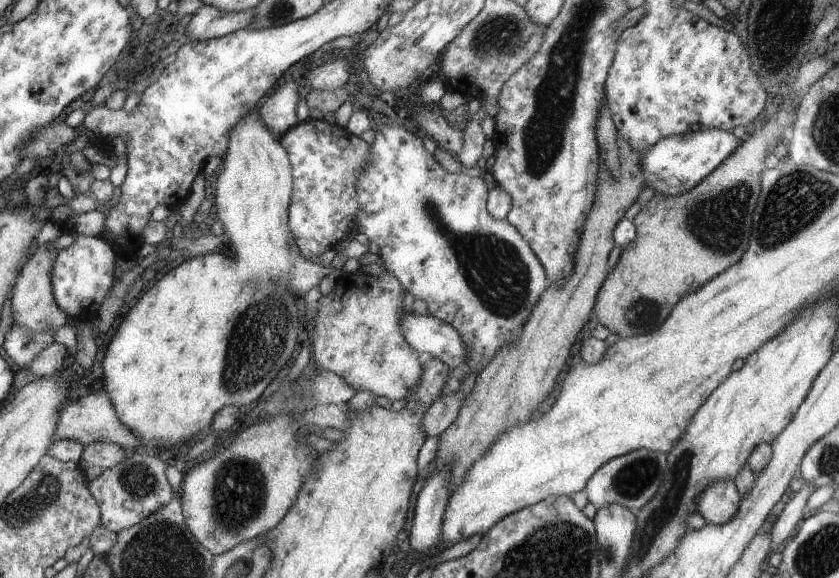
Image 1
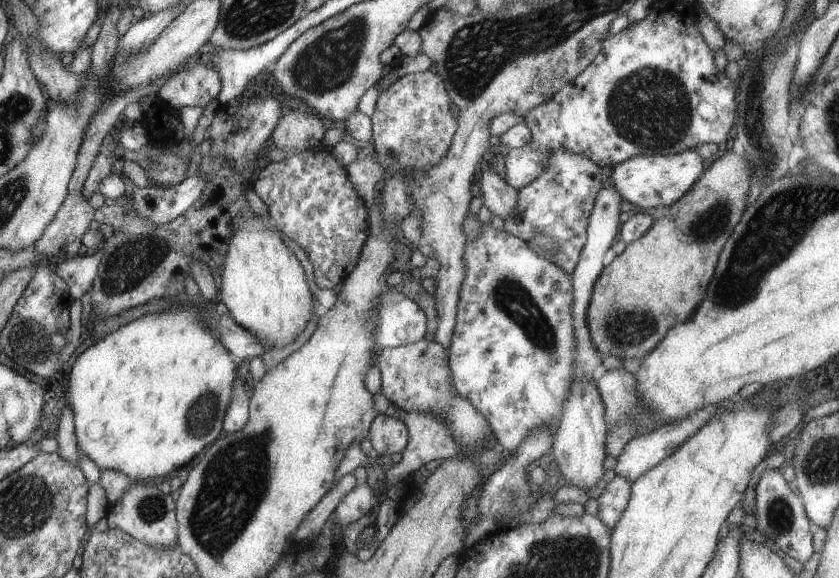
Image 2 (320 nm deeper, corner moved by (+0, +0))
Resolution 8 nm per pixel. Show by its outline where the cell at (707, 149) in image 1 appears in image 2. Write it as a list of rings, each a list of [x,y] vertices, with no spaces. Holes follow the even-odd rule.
[[[688,149],[675,155],[638,155],[611,168],[611,185],[622,200],[633,204],[634,211],[649,212],[671,206],[697,181],[704,170],[704,159]]]

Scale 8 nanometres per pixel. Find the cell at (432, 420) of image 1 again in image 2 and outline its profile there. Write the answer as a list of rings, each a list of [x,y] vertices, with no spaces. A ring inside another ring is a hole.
[[[380,415],[375,418],[367,436],[378,455],[391,456],[402,452],[409,439],[407,426],[396,417]]]

